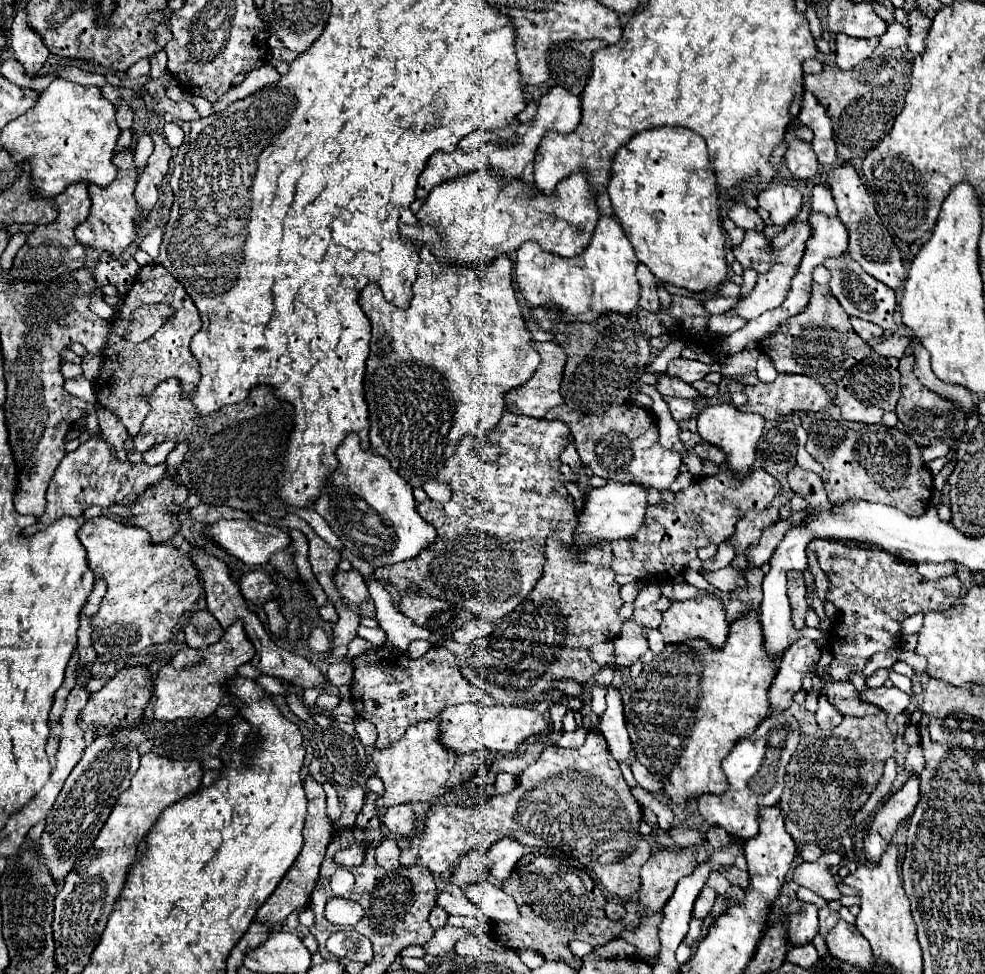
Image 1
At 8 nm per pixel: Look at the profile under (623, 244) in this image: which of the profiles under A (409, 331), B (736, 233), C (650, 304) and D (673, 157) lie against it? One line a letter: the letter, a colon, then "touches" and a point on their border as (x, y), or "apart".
A: touches (514, 279)
B: apart
C: touches (639, 284)
D: touches (628, 237)

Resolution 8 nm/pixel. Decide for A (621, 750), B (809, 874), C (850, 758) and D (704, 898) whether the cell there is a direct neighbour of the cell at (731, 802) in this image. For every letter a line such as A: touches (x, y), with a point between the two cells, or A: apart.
A: apart
B: apart
C: touches (792, 754)
D: apart

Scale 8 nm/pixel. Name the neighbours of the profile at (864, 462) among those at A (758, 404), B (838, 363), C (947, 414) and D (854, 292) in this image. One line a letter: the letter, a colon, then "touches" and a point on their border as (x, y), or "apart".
A: touches (826, 413)
B: apart
C: touches (910, 436)
D: apart

